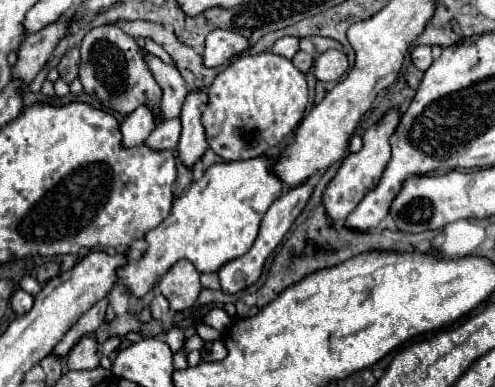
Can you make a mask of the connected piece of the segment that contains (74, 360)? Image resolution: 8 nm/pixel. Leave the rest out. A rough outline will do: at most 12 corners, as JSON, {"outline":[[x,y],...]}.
{"outline":[[83,336],[69,352],[69,370],[99,366],[97,342]]}

